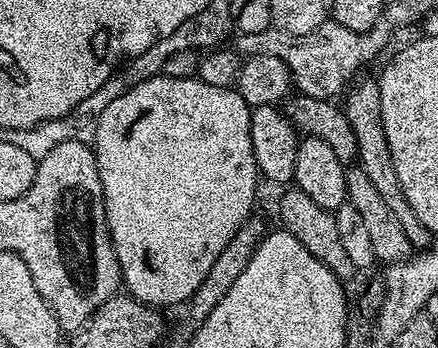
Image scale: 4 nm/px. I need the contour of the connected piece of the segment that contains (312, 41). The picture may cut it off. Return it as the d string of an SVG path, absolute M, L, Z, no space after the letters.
M325 21L318 29L314 29L314 33L305 35L288 35L271 26L262 33L237 34L235 38L235 50L245 56L273 55L283 59L299 94L335 100L349 86L357 74L355 71L366 66L383 49L388 31L384 25L371 27L369 31L351 31L335 21Z

